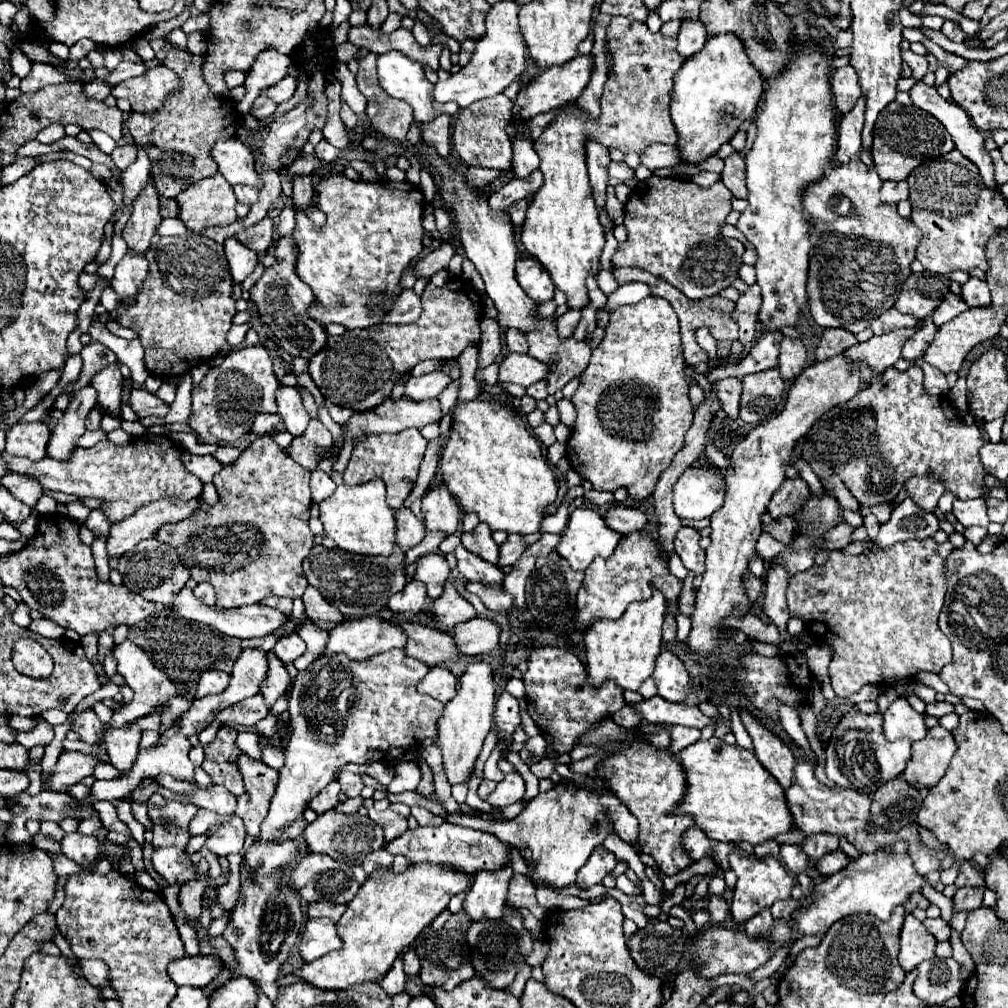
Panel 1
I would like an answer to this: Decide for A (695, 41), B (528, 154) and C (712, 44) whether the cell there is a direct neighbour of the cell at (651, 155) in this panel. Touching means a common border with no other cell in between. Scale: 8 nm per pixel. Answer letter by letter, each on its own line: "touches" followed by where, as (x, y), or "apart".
A: apart
B: apart
C: touches (678, 153)

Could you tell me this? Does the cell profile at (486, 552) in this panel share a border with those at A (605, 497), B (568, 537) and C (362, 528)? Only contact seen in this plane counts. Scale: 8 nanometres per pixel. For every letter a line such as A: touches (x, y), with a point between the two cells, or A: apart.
A: apart
B: apart
C: apart

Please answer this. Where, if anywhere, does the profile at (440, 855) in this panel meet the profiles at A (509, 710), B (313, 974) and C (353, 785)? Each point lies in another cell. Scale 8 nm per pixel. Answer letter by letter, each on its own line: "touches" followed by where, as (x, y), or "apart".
A: apart
B: touches (443, 863)
C: apart

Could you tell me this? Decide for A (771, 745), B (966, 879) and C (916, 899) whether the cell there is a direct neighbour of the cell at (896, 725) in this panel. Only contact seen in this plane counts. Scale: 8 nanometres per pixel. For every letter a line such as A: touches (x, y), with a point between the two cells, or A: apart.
A: apart
B: apart
C: apart

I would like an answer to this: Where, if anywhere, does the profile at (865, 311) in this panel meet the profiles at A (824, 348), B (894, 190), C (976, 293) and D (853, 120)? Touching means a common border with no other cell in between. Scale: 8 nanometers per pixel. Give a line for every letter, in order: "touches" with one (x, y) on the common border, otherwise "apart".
A: touches (842, 328)
B: touches (881, 198)
C: apart
D: touches (847, 162)

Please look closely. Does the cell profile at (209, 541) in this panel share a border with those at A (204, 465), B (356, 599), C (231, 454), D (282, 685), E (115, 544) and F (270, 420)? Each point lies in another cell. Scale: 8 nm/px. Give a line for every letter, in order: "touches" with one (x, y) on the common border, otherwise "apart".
A: touches (216, 473)
B: touches (302, 565)
C: touches (234, 461)
D: apart
E: touches (179, 521)
F: touches (262, 435)

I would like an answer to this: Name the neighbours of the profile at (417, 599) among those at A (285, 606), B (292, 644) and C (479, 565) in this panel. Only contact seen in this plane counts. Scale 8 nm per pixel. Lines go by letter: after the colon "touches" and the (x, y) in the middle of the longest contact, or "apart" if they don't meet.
A: apart
B: apart
C: apart

